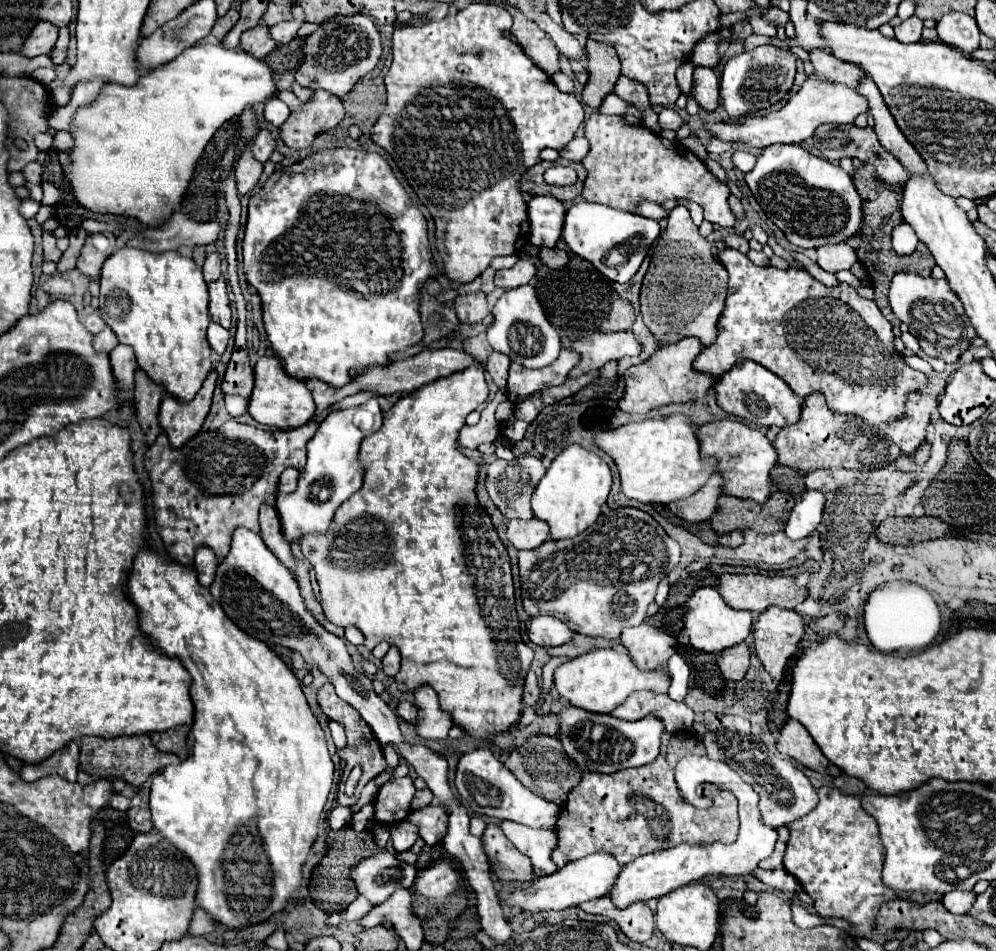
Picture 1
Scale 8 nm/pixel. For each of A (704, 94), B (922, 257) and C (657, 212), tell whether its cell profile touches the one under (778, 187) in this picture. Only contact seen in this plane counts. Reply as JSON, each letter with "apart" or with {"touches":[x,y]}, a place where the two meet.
{"A":"apart","B":{"touches":[861,210]},"C":"apart"}

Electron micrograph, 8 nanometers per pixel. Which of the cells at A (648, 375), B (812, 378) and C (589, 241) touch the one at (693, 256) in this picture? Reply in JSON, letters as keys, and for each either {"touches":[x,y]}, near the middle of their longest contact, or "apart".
{"A":{"touches":[683,338]},"B":{"touches":[724,301]},"C":{"touches":[655,240]}}

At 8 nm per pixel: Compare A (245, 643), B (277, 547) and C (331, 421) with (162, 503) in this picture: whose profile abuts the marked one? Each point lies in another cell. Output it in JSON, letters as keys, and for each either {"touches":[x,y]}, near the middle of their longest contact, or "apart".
{"A":{"touches":[177,561]},"B":{"touches":[258,514]},"C":{"touches":[306,445]}}

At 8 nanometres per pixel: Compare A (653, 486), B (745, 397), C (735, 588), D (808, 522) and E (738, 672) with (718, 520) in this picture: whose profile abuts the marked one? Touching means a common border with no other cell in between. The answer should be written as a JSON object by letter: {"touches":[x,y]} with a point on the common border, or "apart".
{"A":"apart","B":"apart","C":"apart","D":{"touches":[788,514]},"E":"apart"}

